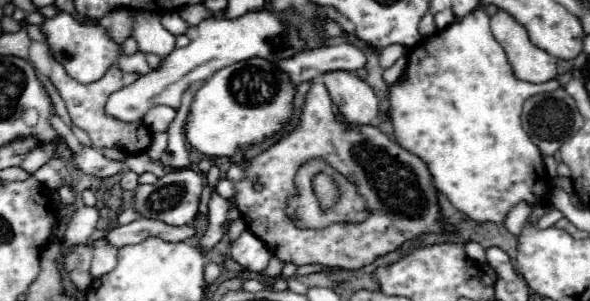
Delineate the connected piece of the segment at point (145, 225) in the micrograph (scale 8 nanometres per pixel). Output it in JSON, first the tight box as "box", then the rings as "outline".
{"box":[109,218,195,248],"outline":[[[139,218],[127,226],[117,226],[113,230],[109,230],[109,242],[117,248],[127,246],[127,244],[137,244],[149,236],[157,236],[163,238],[167,242],[183,242],[195,236],[195,226],[193,224],[185,224],[185,226],[169,226],[157,220],[149,220],[149,218]]]}

